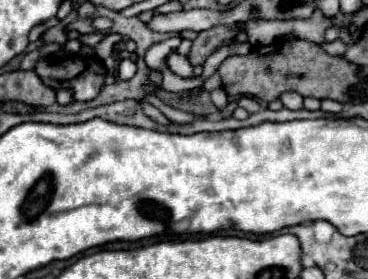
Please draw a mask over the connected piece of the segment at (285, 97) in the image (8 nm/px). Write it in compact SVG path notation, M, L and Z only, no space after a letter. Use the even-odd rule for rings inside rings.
M284 92L282 96L280 96L280 102L286 106L286 108L290 108L290 110L300 110L302 108L302 96L300 94L296 94L296 92Z

